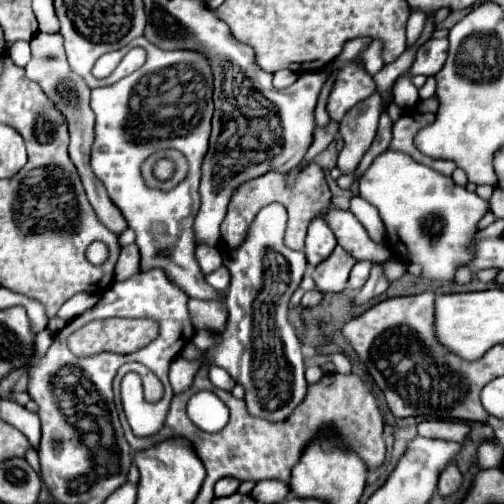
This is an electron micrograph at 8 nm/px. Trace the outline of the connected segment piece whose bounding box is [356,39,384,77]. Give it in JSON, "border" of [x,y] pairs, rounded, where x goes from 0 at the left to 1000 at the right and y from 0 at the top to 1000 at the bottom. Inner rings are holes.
{"border":[[[738,77],[726,93],[726,101],[718,101],[706,117],[718,121],[718,137],[742,153],[758,133],[762,133],[762,121],[758,121],[758,81],[750,77]]]}

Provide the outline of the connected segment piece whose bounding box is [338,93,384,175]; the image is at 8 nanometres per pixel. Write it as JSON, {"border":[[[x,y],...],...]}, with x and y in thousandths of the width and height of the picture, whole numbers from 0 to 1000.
{"border":[[[750,185],[734,196],[702,208],[675,244],[675,268],[683,276],[683,296],[671,308],[671,335],[687,347],[706,339],[714,315],[742,280],[750,232],[762,220],[762,200]]]}

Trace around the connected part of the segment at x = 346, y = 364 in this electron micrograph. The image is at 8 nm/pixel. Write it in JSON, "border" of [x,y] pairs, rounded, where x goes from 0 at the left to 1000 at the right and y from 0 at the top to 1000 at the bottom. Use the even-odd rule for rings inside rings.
{"border":[[[679,700],[647,704],[647,708],[643,708],[643,716],[663,720],[663,728],[667,728],[667,736],[671,736],[671,740],[694,740],[694,716],[690,716],[690,708],[687,708],[687,704],[679,704]]]}

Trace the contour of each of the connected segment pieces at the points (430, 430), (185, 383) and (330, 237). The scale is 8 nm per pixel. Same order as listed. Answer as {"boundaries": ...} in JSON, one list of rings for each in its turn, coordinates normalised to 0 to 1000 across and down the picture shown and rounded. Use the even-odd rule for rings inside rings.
{"boundaries":[[[[837,835],[829,843],[833,867],[857,867],[857,871],[881,871],[905,879],[917,879],[929,859],[933,859],[933,843],[913,835]]],[[[361,708],[345,712],[345,720],[337,724],[337,760],[345,780],[361,780],[377,772],[393,728],[397,728],[397,716],[369,716]]],[[[627,431],[615,442],[611,466],[607,466],[607,490],[603,490],[607,518],[619,530],[627,530],[663,498],[663,490],[667,490],[667,470],[655,458],[655,446],[647,442],[643,431]]]]}

